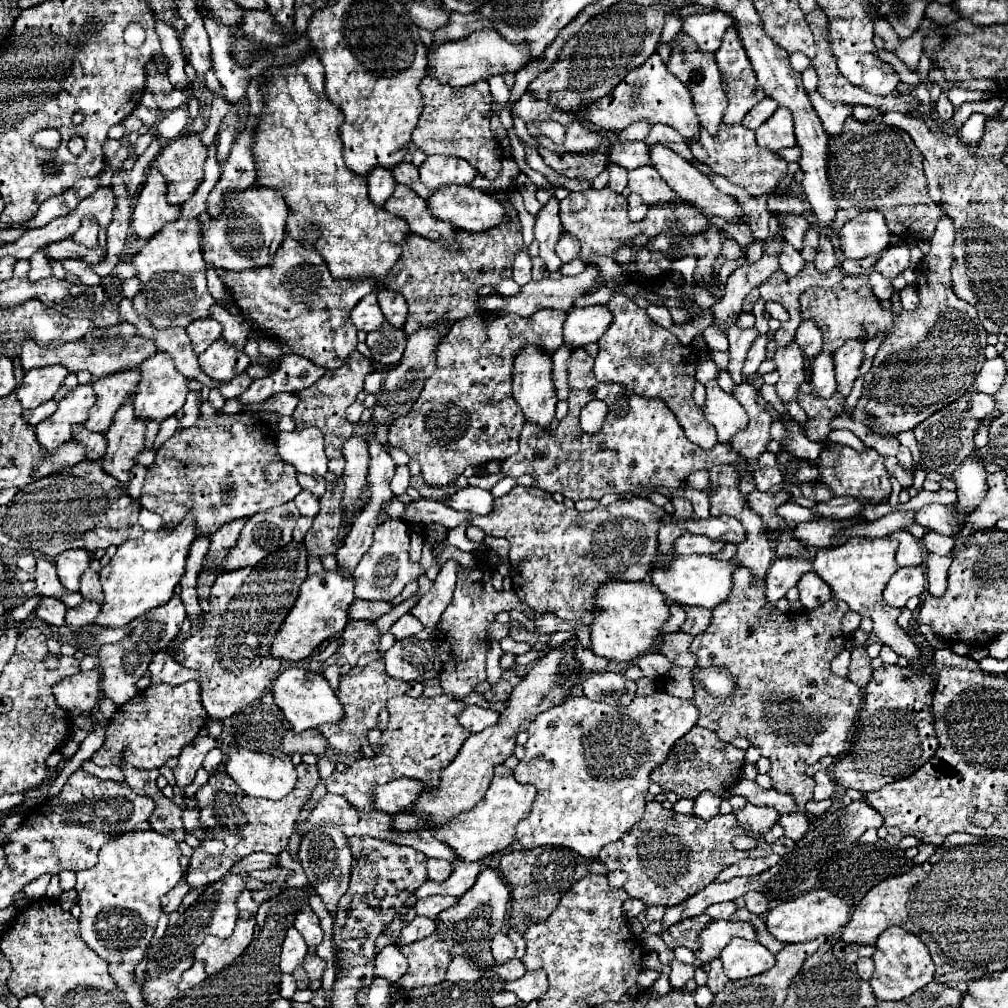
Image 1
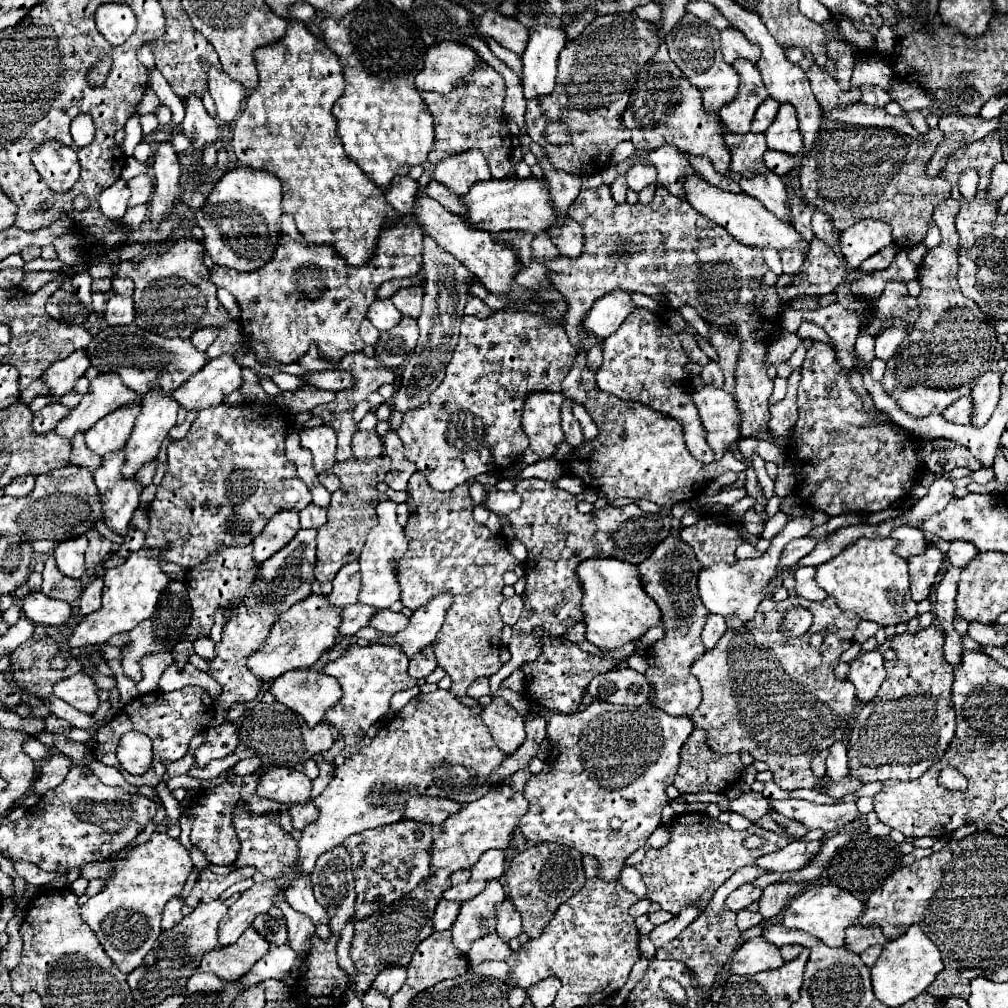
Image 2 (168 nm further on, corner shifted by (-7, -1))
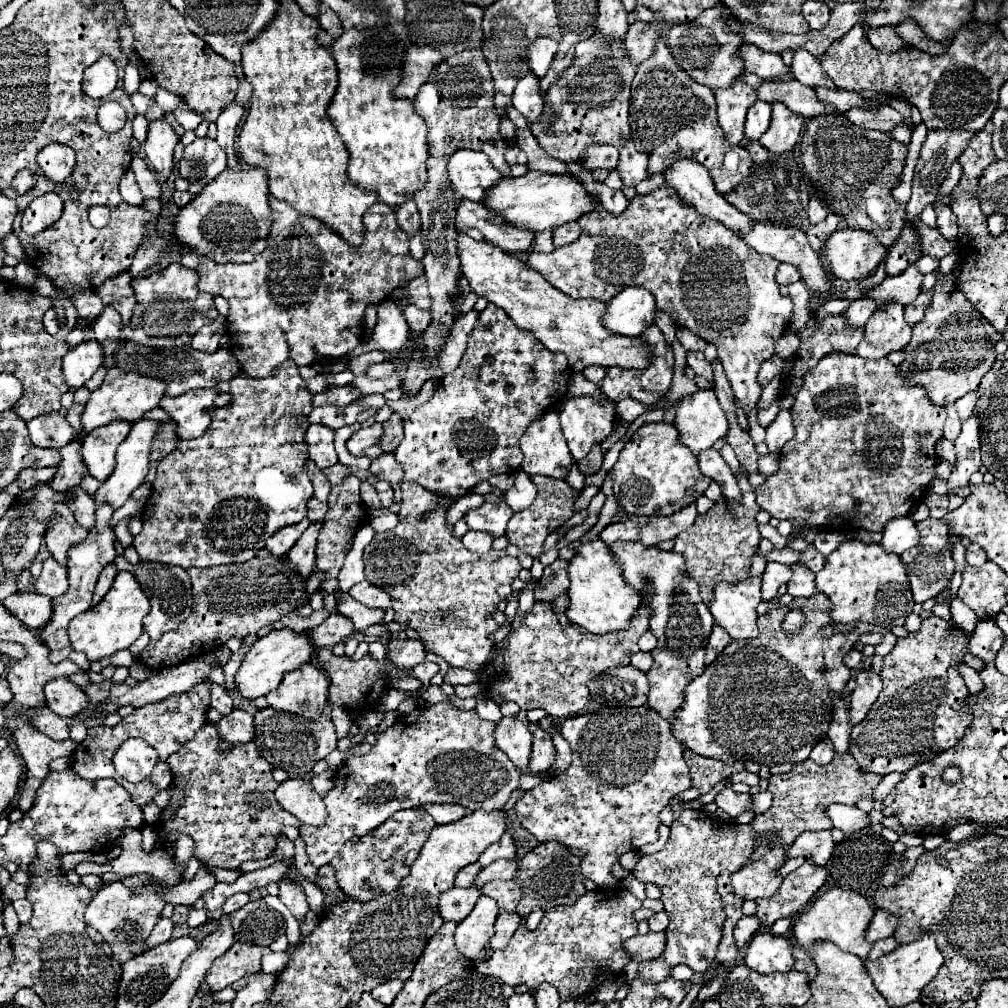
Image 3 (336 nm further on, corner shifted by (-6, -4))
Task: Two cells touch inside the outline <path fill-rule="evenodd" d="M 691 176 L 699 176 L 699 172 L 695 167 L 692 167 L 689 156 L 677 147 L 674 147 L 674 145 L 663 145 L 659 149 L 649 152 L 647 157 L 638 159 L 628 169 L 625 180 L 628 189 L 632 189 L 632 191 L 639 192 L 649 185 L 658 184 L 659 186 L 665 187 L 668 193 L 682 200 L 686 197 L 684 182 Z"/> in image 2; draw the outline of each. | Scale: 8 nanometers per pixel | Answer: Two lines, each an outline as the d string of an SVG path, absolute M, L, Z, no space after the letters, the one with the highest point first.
M663 145L647 156L656 169L657 184L680 200L685 199L684 182L688 177L699 176L698 170L692 167L689 156L674 145Z
M642 157L628 169L625 175L626 185L632 191L642 191L647 186L657 184L657 172L649 157Z

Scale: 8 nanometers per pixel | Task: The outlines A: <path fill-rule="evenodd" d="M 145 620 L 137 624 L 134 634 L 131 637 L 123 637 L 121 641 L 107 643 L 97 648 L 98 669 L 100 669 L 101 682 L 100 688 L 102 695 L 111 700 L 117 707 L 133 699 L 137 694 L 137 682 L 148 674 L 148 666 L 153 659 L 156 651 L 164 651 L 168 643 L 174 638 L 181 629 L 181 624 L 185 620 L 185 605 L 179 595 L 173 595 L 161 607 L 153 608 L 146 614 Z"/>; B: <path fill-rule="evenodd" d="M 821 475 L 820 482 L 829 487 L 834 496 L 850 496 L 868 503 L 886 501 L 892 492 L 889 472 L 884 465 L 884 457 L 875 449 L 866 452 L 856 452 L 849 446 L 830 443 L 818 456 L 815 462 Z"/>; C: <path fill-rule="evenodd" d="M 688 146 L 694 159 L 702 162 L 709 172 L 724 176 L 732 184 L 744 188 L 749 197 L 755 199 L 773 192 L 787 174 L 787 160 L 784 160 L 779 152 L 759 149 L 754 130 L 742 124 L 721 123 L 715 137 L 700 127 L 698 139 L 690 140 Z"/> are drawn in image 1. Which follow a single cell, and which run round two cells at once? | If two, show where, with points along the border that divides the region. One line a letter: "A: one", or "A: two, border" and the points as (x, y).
A: one
B: one
C: one

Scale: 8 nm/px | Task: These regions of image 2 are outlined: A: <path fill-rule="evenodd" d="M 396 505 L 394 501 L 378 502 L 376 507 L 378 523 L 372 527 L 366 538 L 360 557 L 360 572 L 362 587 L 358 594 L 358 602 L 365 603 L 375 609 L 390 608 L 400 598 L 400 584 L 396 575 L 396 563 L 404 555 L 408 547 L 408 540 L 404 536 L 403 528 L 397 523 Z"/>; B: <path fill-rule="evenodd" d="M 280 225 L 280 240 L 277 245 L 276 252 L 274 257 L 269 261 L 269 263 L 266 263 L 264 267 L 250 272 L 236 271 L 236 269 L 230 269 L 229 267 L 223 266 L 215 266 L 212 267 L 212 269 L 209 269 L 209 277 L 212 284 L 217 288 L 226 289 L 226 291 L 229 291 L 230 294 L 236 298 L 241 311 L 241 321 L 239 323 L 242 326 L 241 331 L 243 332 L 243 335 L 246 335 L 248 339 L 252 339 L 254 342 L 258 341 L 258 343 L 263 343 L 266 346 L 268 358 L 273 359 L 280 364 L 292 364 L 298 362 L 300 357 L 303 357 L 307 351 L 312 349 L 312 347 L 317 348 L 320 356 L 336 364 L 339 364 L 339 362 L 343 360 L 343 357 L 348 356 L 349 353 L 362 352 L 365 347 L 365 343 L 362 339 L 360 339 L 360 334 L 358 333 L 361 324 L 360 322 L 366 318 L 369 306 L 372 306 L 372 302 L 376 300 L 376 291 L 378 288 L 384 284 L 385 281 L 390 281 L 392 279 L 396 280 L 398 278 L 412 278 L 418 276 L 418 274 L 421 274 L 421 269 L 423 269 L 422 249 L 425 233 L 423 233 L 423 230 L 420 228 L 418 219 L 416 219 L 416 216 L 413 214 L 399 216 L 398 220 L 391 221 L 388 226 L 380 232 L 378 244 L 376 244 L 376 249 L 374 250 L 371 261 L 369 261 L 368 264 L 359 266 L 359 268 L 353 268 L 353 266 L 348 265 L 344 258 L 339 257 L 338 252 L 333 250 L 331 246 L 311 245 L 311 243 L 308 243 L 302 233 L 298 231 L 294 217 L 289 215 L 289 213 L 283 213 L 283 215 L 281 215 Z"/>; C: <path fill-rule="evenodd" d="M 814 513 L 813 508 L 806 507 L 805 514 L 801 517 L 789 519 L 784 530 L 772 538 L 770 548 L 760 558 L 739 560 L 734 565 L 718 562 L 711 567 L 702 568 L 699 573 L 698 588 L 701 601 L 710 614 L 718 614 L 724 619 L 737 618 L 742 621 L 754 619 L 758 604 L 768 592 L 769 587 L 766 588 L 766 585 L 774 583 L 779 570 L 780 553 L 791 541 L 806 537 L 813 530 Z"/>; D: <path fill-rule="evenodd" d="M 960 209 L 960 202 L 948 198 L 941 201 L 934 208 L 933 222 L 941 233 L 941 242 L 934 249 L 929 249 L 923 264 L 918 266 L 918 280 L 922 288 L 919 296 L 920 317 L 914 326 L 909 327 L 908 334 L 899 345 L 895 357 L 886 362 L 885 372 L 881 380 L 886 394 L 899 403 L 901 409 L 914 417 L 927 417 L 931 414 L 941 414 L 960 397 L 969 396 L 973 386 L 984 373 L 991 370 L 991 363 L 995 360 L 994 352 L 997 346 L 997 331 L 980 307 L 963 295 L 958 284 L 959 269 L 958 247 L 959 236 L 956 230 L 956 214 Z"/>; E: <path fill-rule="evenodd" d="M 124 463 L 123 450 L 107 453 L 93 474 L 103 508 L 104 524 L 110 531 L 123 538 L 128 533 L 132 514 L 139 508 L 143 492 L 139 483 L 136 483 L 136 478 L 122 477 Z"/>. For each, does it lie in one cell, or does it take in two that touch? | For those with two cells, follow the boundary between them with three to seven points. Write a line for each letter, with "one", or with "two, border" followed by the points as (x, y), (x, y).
A: one
B: one
C: one
D: one
E: one

